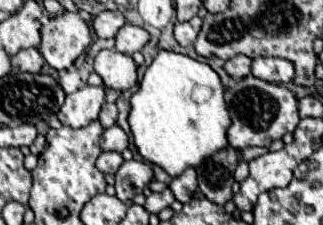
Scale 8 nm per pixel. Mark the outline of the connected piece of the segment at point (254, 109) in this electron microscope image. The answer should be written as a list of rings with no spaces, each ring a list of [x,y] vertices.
[[[248,75],[240,79],[232,89],[226,89],[224,99],[232,119],[226,133],[228,145],[238,151],[254,145],[270,147],[272,141],[282,139],[286,133],[292,133],[300,121],[298,99],[294,97],[294,93],[282,85],[256,79],[254,75]]]

